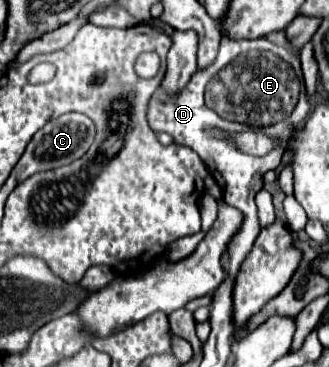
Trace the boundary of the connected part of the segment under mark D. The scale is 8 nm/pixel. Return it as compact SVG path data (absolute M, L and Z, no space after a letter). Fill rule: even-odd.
M227 33L223 35L221 39L221 45L219 45L219 53L215 57L215 61L205 67L205 69L197 69L193 73L193 77L189 79L189 83L177 91L177 93L167 93L163 87L159 87L151 101L149 101L149 111L147 111L147 119L149 119L149 127L153 131L165 131L169 133L177 145L187 145L191 147L203 161L205 165L209 167L211 175L217 179L217 183L221 185L223 189L223 199L227 205L231 207L237 207L243 215L245 215L245 225L241 227L241 233L237 233L237 239L233 239L229 243L229 253L225 253L225 269L229 269L229 273L237 275L239 267L241 267L241 261L247 257L251 245L255 243L261 227L259 227L259 221L257 221L257 205L255 205L255 195L257 191L263 189L263 175L269 171L269 169L277 169L281 165L281 159L283 159L283 153L285 153L285 147L287 147L287 141L291 139L295 127L307 117L309 113L309 101L307 101L307 95L305 95L305 87L303 87L303 81L301 81L301 91L299 91L299 101L293 109L293 113L289 115L289 119L285 121L279 121L277 125L271 125L271 127L263 127L261 133L273 137L277 141L277 145L263 157L253 157L253 155L245 155L241 149L235 147L235 143L229 143L229 141L223 141L223 139L217 139L209 133L209 129L221 129L229 135L235 135L235 125L233 121L221 121L221 117L217 117L217 113L213 113L211 109L205 109L205 103L203 103L203 91L207 83L211 80L211 77L215 76L220 70L221 65L227 65L229 61L233 61L233 57L239 57L241 53L249 51L253 41L249 39L231 39Z

